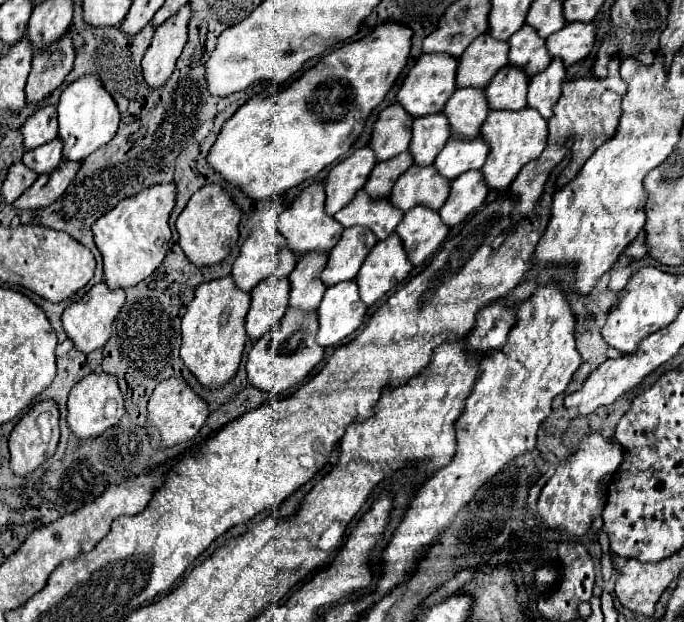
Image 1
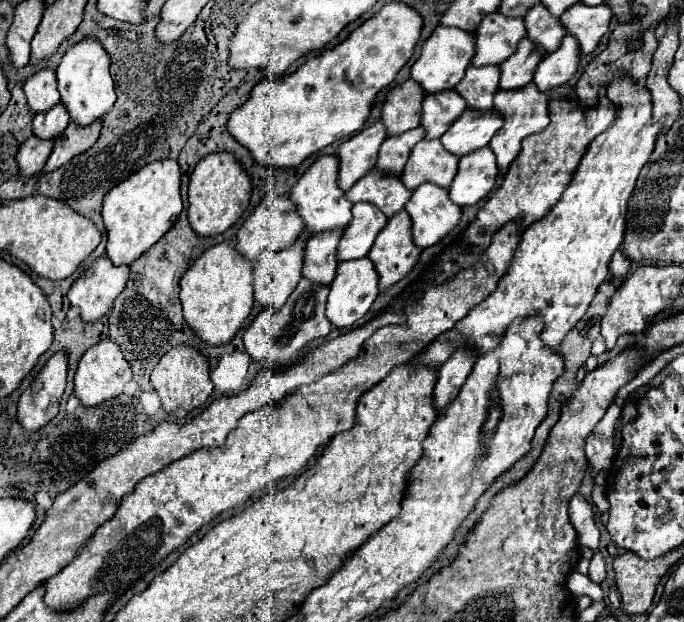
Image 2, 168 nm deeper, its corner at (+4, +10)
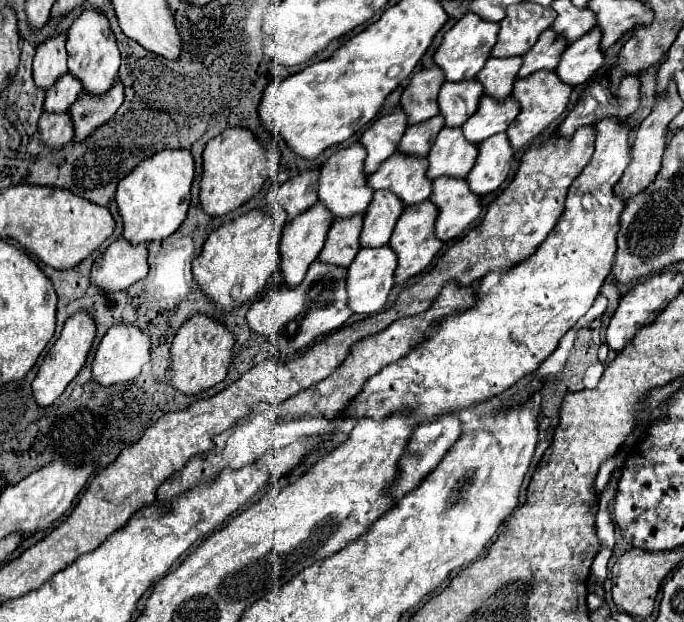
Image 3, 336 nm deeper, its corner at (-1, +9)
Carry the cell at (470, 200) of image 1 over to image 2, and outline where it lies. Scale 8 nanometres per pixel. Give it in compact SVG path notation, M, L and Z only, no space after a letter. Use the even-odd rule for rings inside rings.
M489 147L463 155L459 161L459 171L449 187L451 201L461 207L479 203L495 187L497 175L499 169L495 163L495 153Z

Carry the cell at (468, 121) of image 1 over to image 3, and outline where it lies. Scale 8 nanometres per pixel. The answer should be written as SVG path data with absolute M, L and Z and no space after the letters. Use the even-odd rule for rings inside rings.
M488 58L476 80L482 82L484 94L488 94L494 100L504 100L512 92L512 84L516 80L516 74L520 70L522 58Z

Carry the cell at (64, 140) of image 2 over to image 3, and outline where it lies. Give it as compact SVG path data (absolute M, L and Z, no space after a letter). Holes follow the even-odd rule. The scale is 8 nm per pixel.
M116 82L100 98L82 94L70 108L72 126L76 126L74 142L82 142L84 138L88 138L88 134L96 132L104 122L112 120L122 102L124 102L124 86L120 82Z

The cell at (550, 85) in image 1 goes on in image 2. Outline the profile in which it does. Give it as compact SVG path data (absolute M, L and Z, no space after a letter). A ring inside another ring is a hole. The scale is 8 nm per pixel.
M567 35L557 51L543 57L543 61L535 71L533 83L541 91L549 91L553 87L567 83L579 69L579 59L581 59L581 51L577 39L573 35Z

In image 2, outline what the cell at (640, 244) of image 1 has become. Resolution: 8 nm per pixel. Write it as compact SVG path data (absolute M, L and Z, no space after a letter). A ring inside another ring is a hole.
M617 249L617 251L615 251L615 255L613 255L613 259L611 259L609 269L611 269L611 279L625 277L625 275L627 275L627 271L631 269L631 261L621 253L621 249Z

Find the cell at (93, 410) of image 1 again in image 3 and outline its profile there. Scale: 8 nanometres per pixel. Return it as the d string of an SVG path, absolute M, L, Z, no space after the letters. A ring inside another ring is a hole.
M114 324L96 348L94 362L92 362L92 380L100 386L112 386L126 380L134 380L140 374L142 366L150 360L148 350L150 350L150 338L142 330L134 326Z

